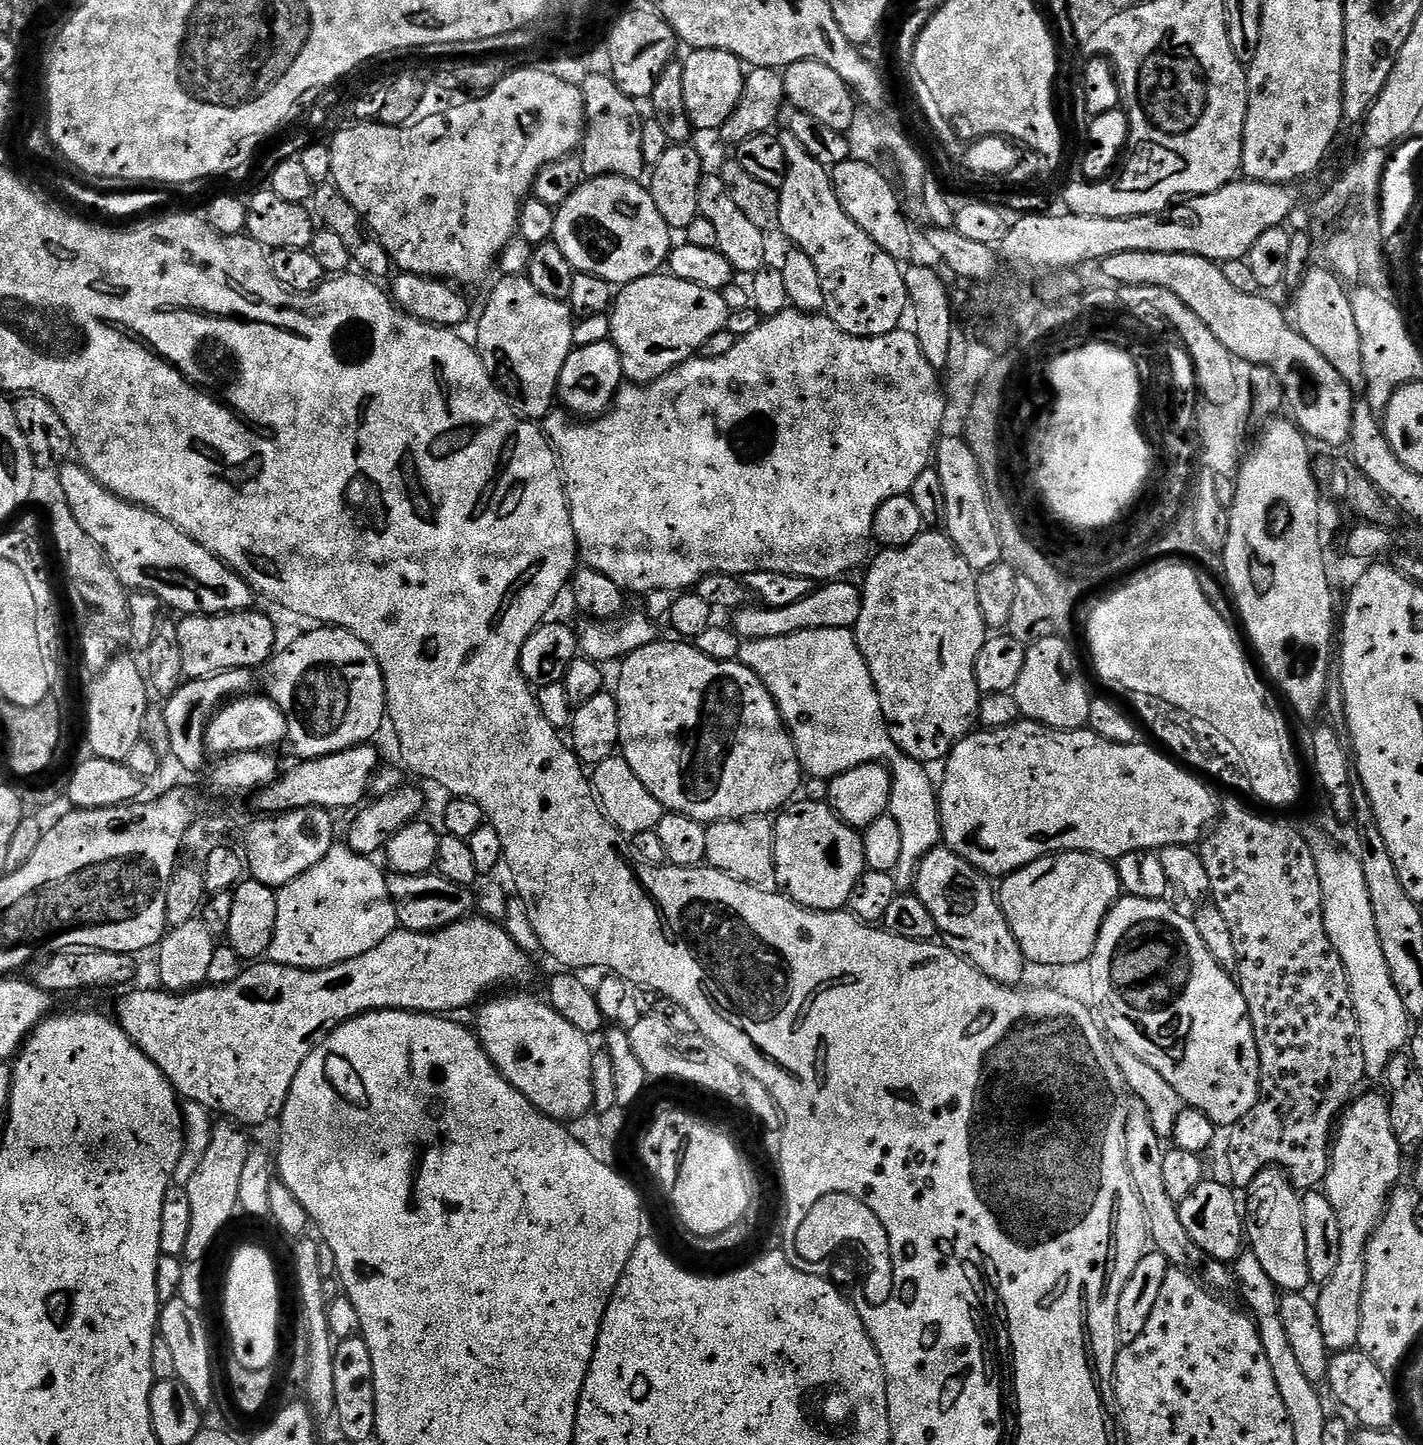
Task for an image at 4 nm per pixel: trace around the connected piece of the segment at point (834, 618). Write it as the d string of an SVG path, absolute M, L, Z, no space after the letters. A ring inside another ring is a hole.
M844 578L821 583L812 593L801 601L793 602L790 606L769 608L765 606L745 606L735 613L734 630L740 635L741 641L761 640L762 638L782 638L795 632L806 630L826 630L827 628L855 629L858 614L862 614L862 592Z

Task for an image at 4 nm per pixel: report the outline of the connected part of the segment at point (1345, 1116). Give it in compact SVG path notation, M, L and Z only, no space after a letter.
M1376 1092L1357 1095L1344 1109L1330 1147L1332 1157L1322 1183L1322 1191L1328 1197L1330 1206L1334 1206L1334 1214L1338 1217L1342 1246L1338 1250L1338 1266L1319 1289L1320 1297L1315 1297L1314 1303L1318 1310L1318 1326L1322 1330L1322 1338L1329 1353L1335 1354L1357 1347L1358 1326L1362 1323L1360 1303L1366 1278L1364 1254L1368 1249L1368 1239L1380 1225L1393 1188L1401 1183L1402 1153L1390 1126L1387 1099Z

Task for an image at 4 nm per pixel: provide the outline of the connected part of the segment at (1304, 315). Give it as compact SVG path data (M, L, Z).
M1312 266L1305 271L1298 287L1300 288L1296 300L1296 320L1294 316L1297 331L1303 334L1314 350L1318 350L1326 358L1354 392L1365 391L1361 336L1345 283L1331 269Z

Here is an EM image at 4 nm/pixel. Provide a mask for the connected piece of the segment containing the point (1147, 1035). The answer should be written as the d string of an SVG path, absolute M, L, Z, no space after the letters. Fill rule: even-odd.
M1127 894L1121 895L1114 907L1106 914L1106 918L1100 927L1098 942L1092 951L1092 957L1086 962L1088 968L1088 988L1092 991L1091 1003L1094 1005L1095 1015L1102 1025L1103 1031L1116 1044L1126 1046L1130 1054L1142 1058L1146 1066L1151 1066L1153 1070L1158 1070L1174 1090L1184 1099L1185 1105L1190 1108L1202 1110L1206 1118L1213 1120L1217 1126L1231 1126L1237 1124L1254 1106L1260 1101L1260 1063L1258 1062L1258 1046L1254 1038L1254 1026L1250 1022L1250 1014L1246 1006L1246 998L1242 998L1242 990L1239 983L1224 969L1214 962L1210 950L1202 943L1196 929L1196 921L1191 915L1183 916L1174 905L1168 904L1167 899L1151 900L1150 898L1134 898Z

